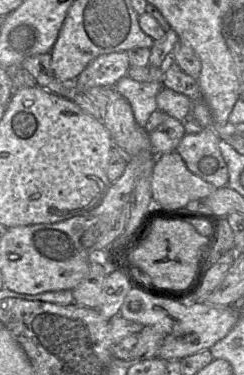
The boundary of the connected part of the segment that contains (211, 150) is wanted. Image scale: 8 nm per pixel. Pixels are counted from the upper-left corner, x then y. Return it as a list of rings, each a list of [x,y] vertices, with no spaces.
[[[211,128],[186,134],[176,152],[182,157],[188,170],[216,189],[228,184],[228,169],[219,149],[220,138]]]

